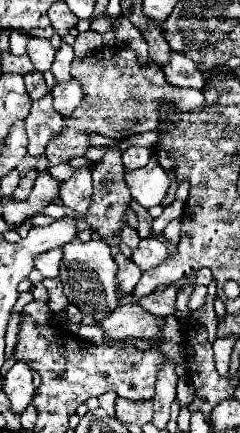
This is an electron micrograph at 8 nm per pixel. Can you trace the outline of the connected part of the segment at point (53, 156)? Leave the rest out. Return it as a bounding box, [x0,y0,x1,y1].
[45,46,173,164]

